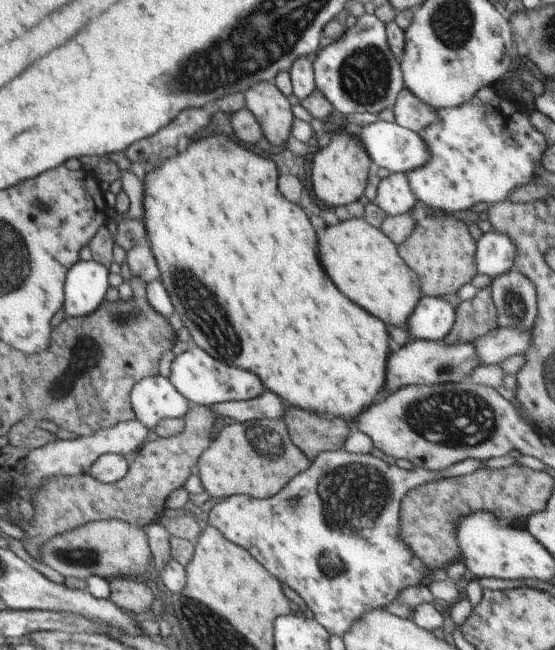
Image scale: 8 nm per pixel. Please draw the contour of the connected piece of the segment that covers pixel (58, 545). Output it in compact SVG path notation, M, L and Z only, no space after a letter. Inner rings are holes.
M121 519L92 521L52 537L45 544L46 566L64 577L86 579L98 575L107 580L120 576L136 578L146 571L148 562L152 560L146 532Z

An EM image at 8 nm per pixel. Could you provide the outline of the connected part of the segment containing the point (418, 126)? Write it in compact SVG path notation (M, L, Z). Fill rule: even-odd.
M405 89L400 91L392 108L395 122L417 133L439 120L436 109L424 104Z

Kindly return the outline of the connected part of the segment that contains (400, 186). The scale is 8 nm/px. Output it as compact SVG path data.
M392 173L378 185L375 204L388 215L403 215L418 201L410 188L406 173Z

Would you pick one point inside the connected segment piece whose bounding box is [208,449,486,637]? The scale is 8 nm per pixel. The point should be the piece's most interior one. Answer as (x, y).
(332, 533)

